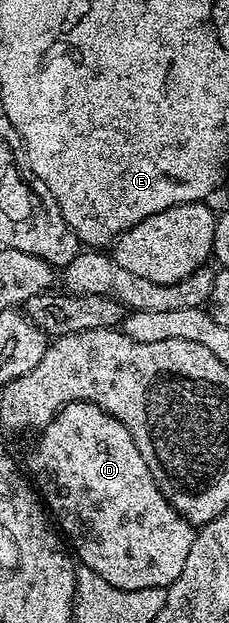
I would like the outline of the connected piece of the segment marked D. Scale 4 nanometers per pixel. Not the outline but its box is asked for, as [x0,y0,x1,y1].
[26,401,197,591]

